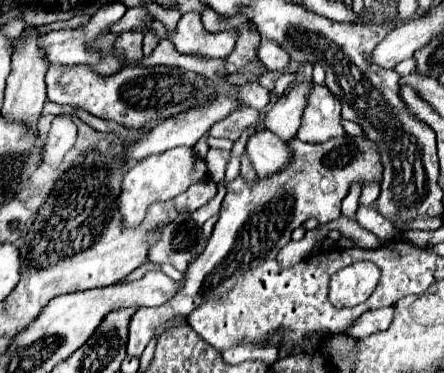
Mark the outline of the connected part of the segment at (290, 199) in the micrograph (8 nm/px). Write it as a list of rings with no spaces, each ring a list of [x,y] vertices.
[[[342,135],[342,137],[332,137],[326,143],[304,143],[300,139],[292,139],[288,143],[288,147],[292,151],[292,161],[282,171],[278,171],[270,177],[264,177],[264,179],[258,177],[254,183],[248,183],[242,175],[238,175],[234,181],[230,181],[226,185],[228,191],[222,201],[222,209],[220,209],[220,217],[214,227],[214,233],[210,235],[210,241],[208,241],[204,253],[196,261],[192,261],[192,265],[188,267],[188,273],[184,275],[184,279],[186,279],[184,289],[180,289],[180,293],[176,297],[172,297],[172,301],[168,301],[160,307],[152,307],[152,309],[142,307],[138,313],[134,313],[132,325],[130,325],[128,355],[140,357],[158,325],[166,323],[168,319],[172,319],[176,315],[188,315],[192,309],[196,309],[196,305],[200,305],[208,297],[218,297],[220,293],[228,293],[228,289],[232,289],[232,285],[238,281],[238,277],[244,275],[248,269],[260,265],[266,259],[274,259],[276,253],[290,241],[292,231],[296,227],[300,227],[304,221],[316,219],[320,225],[326,225],[326,223],[338,219],[340,217],[340,203],[348,195],[352,183],[368,185],[368,183],[382,181],[380,149],[366,135],[362,135],[362,137]]]

